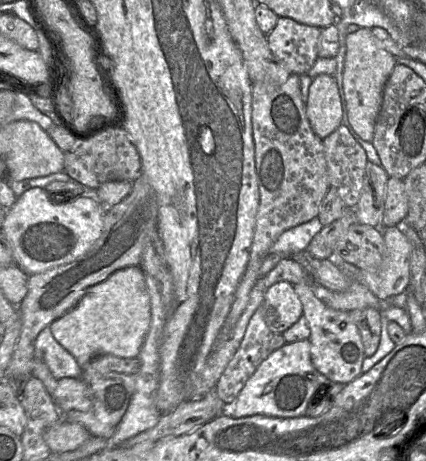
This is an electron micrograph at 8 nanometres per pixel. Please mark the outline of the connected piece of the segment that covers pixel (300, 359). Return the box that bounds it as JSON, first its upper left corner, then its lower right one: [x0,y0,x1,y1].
[225,339,335,418]

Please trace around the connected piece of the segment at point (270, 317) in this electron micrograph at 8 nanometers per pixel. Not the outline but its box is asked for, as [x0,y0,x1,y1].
[263,281,303,333]

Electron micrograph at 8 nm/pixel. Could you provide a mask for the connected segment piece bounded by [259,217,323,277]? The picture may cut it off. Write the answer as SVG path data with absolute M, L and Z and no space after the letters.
M315 217L285 230L264 256L259 269L259 277L265 276L280 260L290 258L293 254L304 251L322 228L323 225L318 217Z

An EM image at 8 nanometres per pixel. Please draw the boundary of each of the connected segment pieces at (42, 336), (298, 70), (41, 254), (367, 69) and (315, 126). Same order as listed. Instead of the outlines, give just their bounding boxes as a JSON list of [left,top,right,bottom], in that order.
[[34,326,83,380],[267,17,321,75],[3,188,106,275],[343,28,397,142],[305,74,343,139]]

